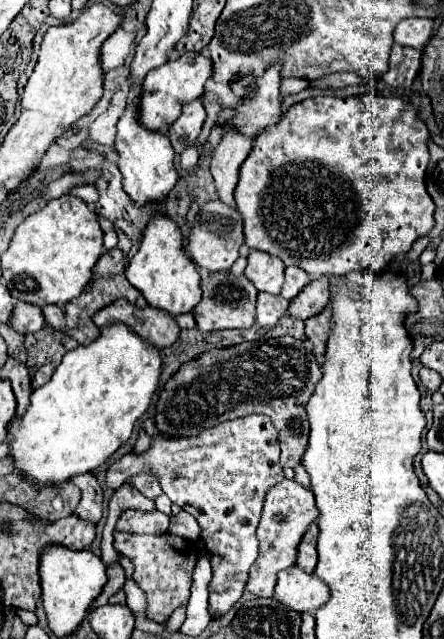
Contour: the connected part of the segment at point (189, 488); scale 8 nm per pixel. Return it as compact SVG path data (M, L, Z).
M251 414L243 418L235 418L229 422L221 422L219 426L207 428L195 436L167 436L157 432L151 438L151 446L145 452L129 452L123 458L119 458L115 464L107 470L107 484L117 490L127 478L135 474L153 474L159 478L161 490L169 496L171 502L181 506L181 510L189 512L201 526L201 540L205 542L207 552L211 554L211 594L209 594L209 614L213 618L225 616L233 604L241 598L245 590L245 582L249 576L251 564L257 560L257 524L265 500L265 492L269 486L281 482L283 470L279 464L279 442L277 442L277 430L271 424L267 416Z

